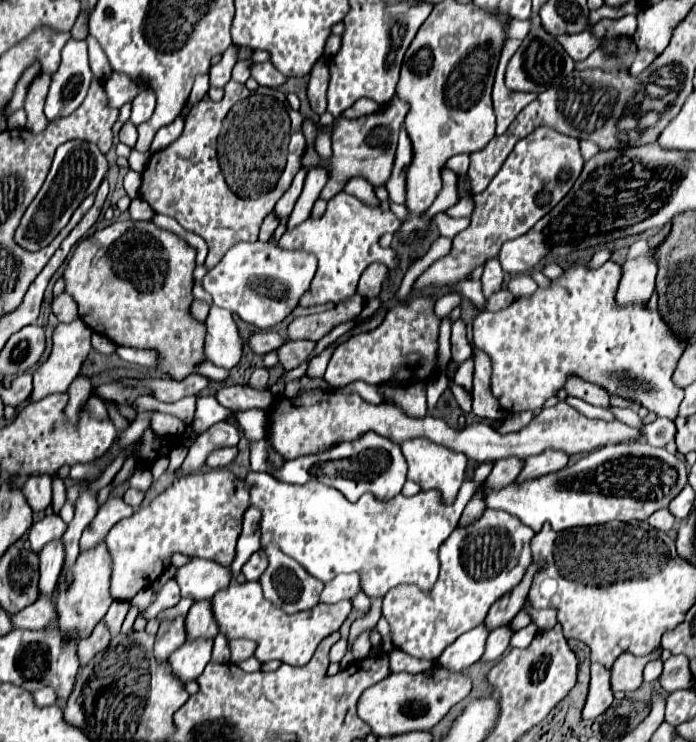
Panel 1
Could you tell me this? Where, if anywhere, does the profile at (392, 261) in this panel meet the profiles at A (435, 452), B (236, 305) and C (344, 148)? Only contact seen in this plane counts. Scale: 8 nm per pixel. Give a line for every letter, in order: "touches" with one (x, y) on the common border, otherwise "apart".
A: apart
B: touches (303, 251)
C: touches (334, 195)

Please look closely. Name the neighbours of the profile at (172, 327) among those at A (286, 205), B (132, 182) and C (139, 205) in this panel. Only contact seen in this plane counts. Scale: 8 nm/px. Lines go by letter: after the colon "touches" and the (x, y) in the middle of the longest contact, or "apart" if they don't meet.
A: apart
B: apart
C: touches (141, 220)

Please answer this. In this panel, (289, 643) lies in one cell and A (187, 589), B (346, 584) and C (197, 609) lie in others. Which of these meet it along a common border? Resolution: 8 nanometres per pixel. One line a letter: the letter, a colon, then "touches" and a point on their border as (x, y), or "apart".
A: touches (222, 589)
B: touches (335, 602)
C: touches (213, 616)

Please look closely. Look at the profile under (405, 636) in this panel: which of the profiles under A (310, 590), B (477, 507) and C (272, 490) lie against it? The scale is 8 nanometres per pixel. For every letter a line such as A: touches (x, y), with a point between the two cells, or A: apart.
A: apart
B: touches (473, 522)
C: touches (438, 571)

